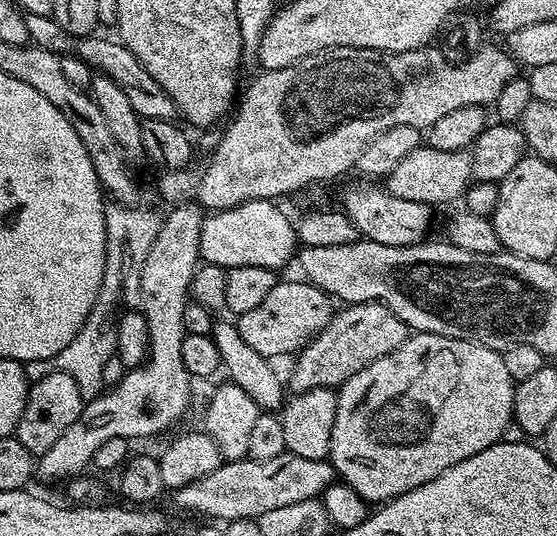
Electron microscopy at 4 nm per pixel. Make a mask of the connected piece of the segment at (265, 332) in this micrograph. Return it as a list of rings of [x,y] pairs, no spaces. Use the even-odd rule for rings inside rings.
[[[278,281],[267,297],[255,309],[236,316],[239,337],[255,349],[264,359],[276,360],[276,355],[296,356],[302,347],[312,341],[335,314],[335,303],[323,289],[313,283]],[[334,306],[334,307],[333,307]]]

